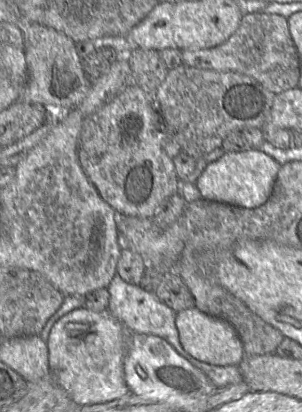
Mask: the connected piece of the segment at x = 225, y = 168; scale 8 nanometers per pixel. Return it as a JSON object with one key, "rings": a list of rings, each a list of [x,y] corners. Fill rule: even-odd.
{"rings":[[[258,149],[226,152],[207,165],[195,184],[201,193],[201,199],[257,208],[269,199],[280,166],[276,160]]]}

